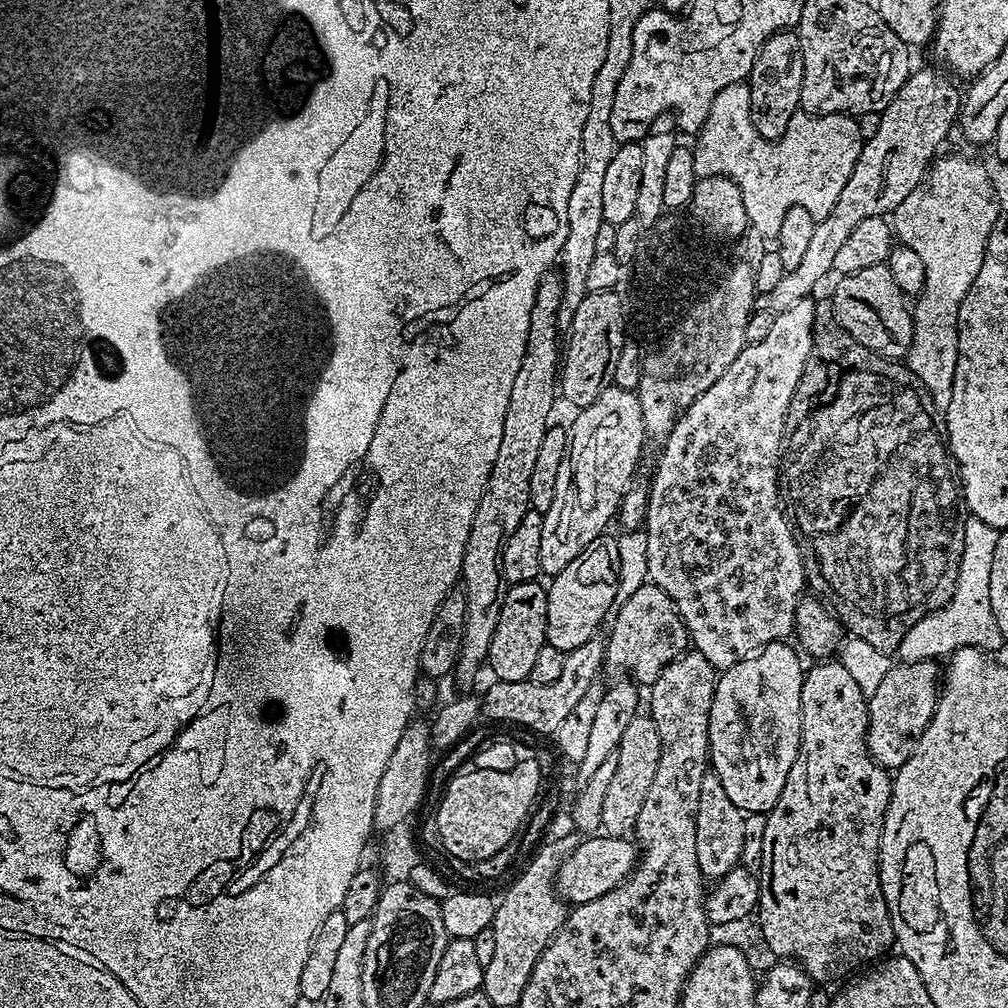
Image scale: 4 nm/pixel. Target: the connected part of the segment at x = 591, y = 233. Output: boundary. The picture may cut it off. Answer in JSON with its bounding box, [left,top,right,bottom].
[558,130,621,274]

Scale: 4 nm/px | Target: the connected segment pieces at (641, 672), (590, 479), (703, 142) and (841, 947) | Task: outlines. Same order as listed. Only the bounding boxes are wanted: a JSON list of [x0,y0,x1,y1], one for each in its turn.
[[604,582,689,686],[538,387,646,578],[691,83,866,238],[758,658,896,982]]

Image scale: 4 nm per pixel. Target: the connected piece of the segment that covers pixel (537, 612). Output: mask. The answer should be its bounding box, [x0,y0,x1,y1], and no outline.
[487,579,548,682]

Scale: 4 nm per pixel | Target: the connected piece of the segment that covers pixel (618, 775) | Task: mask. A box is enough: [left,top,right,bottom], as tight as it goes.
[602,714,660,837]

